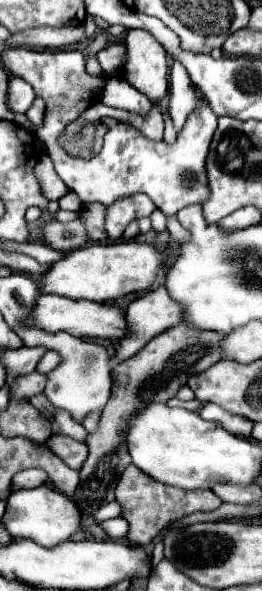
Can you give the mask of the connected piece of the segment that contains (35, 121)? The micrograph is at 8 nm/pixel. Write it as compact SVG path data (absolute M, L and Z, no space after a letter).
M36 97L36 99L34 99L32 107L26 111L26 117L32 121L34 132L40 127L40 125L42 125L42 119L44 119L44 103L42 103L42 99L40 99L40 97Z

